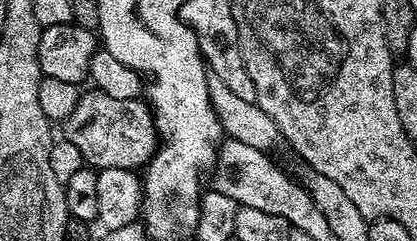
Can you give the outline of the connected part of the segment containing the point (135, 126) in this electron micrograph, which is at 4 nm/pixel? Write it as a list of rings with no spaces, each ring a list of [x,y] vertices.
[[[96,91],[80,94],[75,109],[63,121],[63,127],[64,140],[79,147],[84,164],[97,171],[140,170],[153,156],[159,141],[152,108],[144,100],[111,99],[111,95]]]

